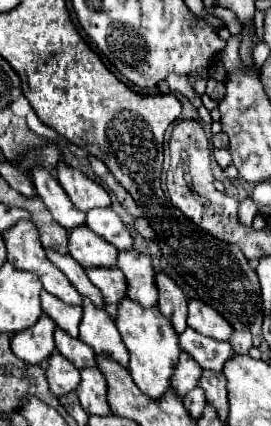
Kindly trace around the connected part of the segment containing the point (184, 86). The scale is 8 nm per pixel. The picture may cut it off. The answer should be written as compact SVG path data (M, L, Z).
M170 74L166 81L171 90L184 95L197 109L203 105L201 97L194 91L188 77L177 74Z

